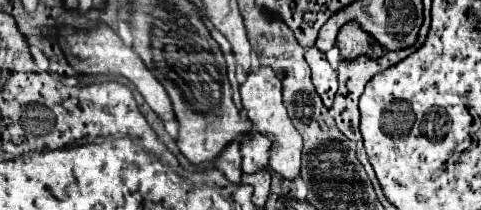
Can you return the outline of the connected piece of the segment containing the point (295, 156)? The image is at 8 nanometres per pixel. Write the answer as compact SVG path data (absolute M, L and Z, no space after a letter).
M267 65L259 67L257 71L251 71L245 75L245 81L241 83L241 101L243 107L247 109L249 121L255 125L255 129L271 139L271 151L269 151L269 167L277 171L279 175L287 179L295 179L299 175L301 167L301 135L289 121L287 109L281 101L281 79L275 75L275 71Z

